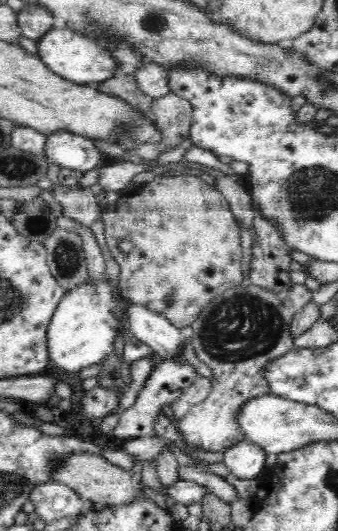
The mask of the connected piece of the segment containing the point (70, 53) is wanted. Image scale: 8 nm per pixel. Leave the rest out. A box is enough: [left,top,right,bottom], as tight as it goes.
[36,28,118,85]

